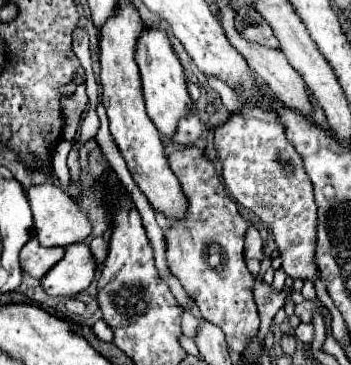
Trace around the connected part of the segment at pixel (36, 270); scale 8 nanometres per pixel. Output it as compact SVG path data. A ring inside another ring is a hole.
M32 236L20 250L20 266L26 274L40 280L62 256L64 256L64 248L44 248Z

